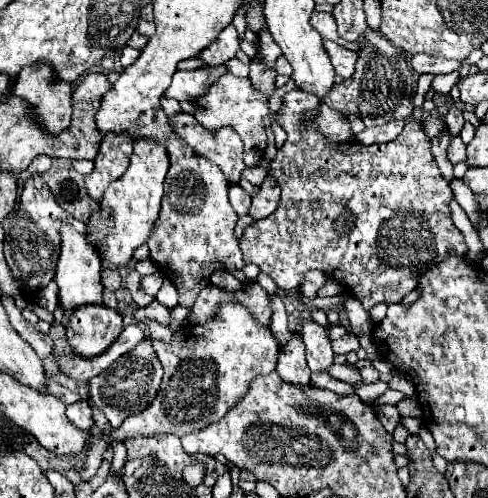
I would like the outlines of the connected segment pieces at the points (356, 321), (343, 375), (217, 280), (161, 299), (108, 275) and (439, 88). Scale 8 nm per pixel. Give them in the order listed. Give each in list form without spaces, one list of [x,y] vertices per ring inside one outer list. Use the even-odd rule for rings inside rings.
[[[347,297],[345,311],[349,315],[349,321],[351,321],[351,327],[353,327],[355,335],[361,335],[361,333],[369,335],[371,333],[369,331],[369,313],[363,309],[363,305],[355,297]]]
[[[347,363],[345,365],[333,365],[333,369],[329,369],[329,373],[345,383],[351,383],[351,385],[361,385],[361,375],[359,375],[359,369],[355,367],[349,367]]]
[[[217,271],[217,273],[213,273],[211,283],[213,283],[215,287],[227,289],[227,291],[237,291],[237,289],[241,289],[241,281],[235,279],[229,271]]]
[[[165,279],[155,299],[165,307],[177,306],[177,289],[175,285],[169,279]]]
[[[109,267],[103,269],[101,271],[101,283],[103,283],[105,289],[117,291],[121,287],[121,275],[119,275],[119,271],[117,269],[109,269]]]
[[[449,73],[444,75],[436,75],[432,81],[432,88],[441,94],[449,94],[453,85],[457,83],[459,73]]]

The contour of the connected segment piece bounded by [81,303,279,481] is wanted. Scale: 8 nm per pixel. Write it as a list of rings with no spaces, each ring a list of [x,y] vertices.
[[[227,303],[217,309],[217,315],[205,325],[185,325],[181,327],[171,343],[153,341],[157,357],[165,369],[161,389],[153,403],[141,413],[127,417],[121,427],[111,431],[109,441],[105,435],[91,437],[91,447],[87,449],[87,459],[81,469],[81,477],[89,481],[101,467],[103,453],[111,441],[125,441],[129,437],[149,437],[159,433],[173,433],[185,437],[203,429],[205,425],[217,423],[229,409],[233,409],[249,391],[255,377],[267,375],[275,369],[279,357],[279,345],[271,331],[257,321],[239,303]]]

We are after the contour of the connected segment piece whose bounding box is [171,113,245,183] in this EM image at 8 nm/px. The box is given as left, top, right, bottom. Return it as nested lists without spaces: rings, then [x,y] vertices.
[[[177,113],[171,119],[171,127],[177,135],[189,141],[195,153],[217,163],[223,175],[231,177],[231,183],[239,181],[239,175],[245,169],[243,145],[241,137],[233,129],[221,127],[217,131],[209,131],[189,113]]]

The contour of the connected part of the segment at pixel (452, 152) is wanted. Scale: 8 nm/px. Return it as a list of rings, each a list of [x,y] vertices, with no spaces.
[[[455,137],[455,139],[451,141],[451,145],[449,145],[449,149],[447,149],[447,157],[449,157],[449,161],[451,161],[453,165],[457,165],[457,163],[461,163],[461,161],[465,159],[465,145],[463,145],[463,141],[461,141],[459,137]]]

